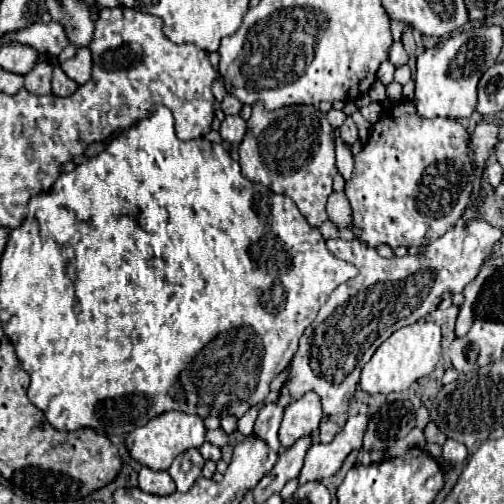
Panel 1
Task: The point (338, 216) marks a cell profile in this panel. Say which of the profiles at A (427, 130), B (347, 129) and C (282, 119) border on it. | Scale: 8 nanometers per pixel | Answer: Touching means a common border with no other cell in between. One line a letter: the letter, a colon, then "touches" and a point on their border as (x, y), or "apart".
A: touches (351, 207)
B: apart
C: touches (325, 205)

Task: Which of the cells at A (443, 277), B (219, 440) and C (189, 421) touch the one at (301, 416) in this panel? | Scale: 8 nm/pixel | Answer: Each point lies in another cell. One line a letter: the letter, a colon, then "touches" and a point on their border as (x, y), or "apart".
A: touches (317, 396)
B: apart
C: apart

